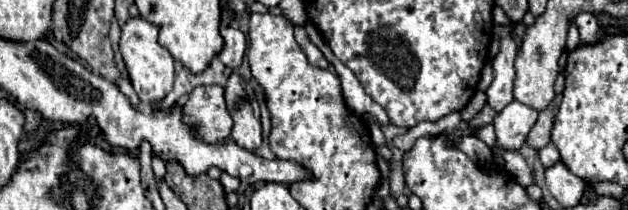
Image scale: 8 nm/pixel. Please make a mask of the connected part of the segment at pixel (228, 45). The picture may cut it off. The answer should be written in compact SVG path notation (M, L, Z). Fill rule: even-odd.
M225 27L225 29L221 29L221 37L223 37L225 45L219 51L217 59L229 69L237 69L243 61L243 53L245 53L245 35L237 27Z

